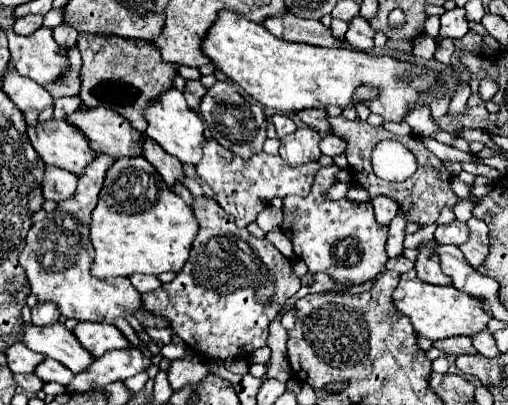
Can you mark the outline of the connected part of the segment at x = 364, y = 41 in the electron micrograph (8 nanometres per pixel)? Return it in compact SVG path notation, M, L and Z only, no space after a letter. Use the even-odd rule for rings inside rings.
M357 16L357 18L353 18L353 20L349 22L349 30L347 30L347 34L345 34L345 40L347 40L347 44L351 44L353 48L357 48L357 50L361 50L361 52L367 52L367 50L373 48L373 36L375 36L375 32L373 32L373 28L369 26L369 22L367 22L365 18Z

